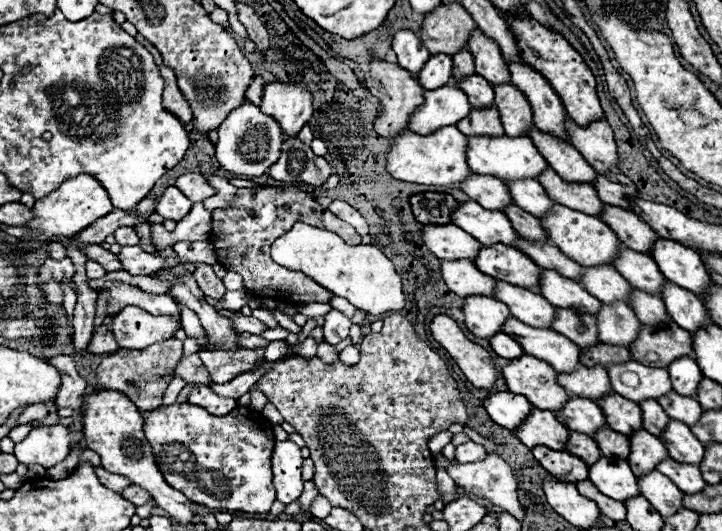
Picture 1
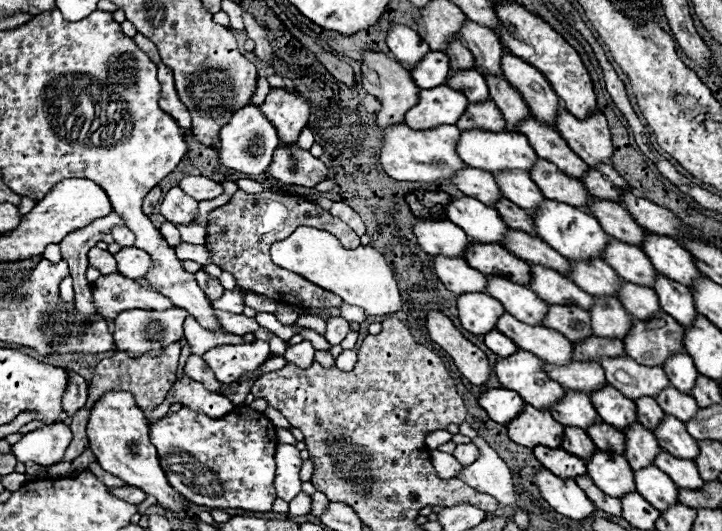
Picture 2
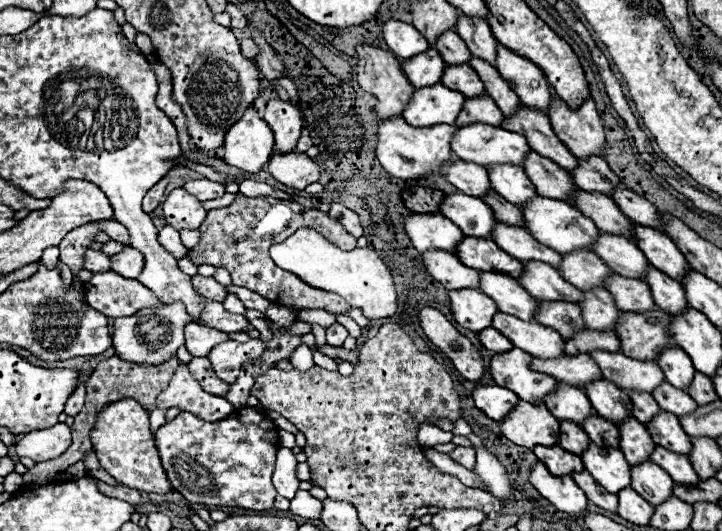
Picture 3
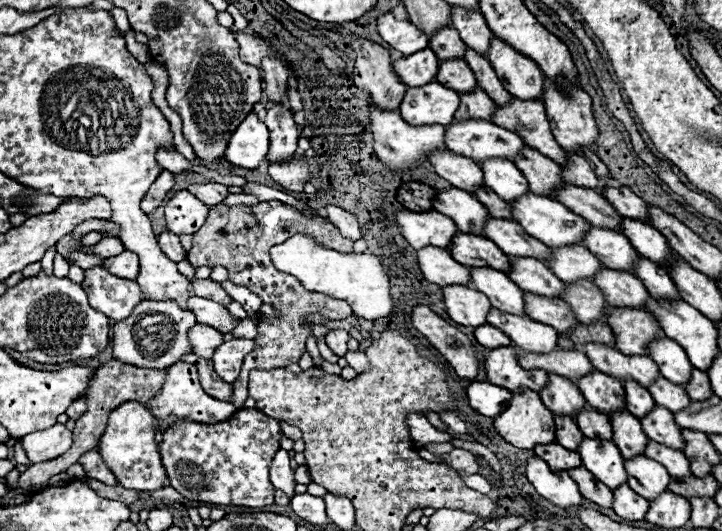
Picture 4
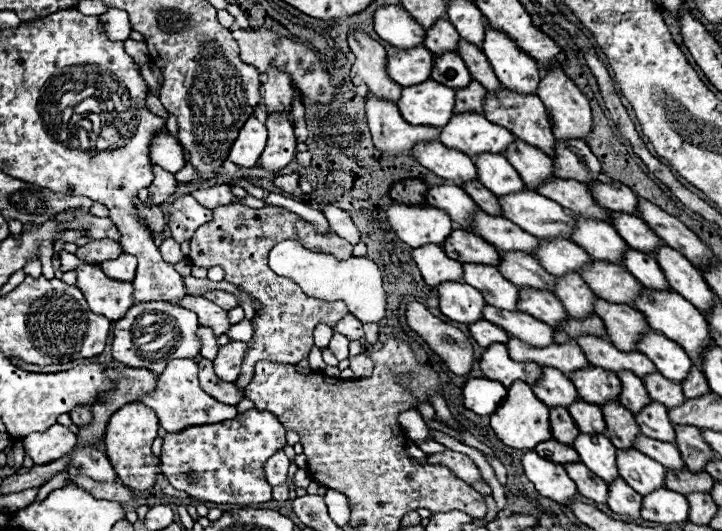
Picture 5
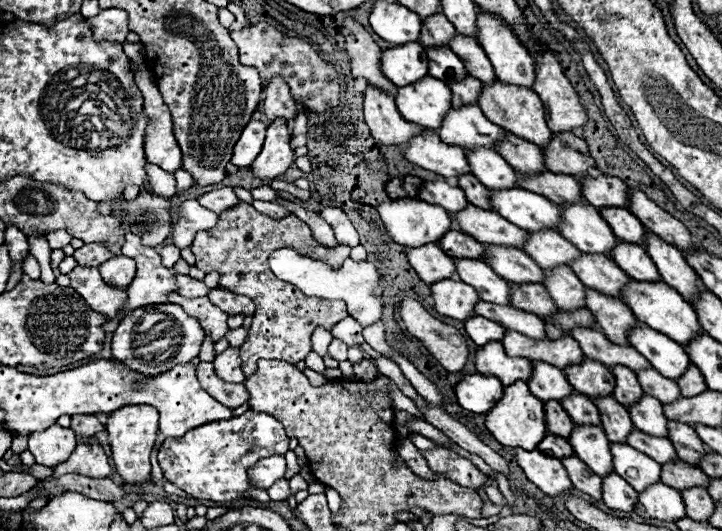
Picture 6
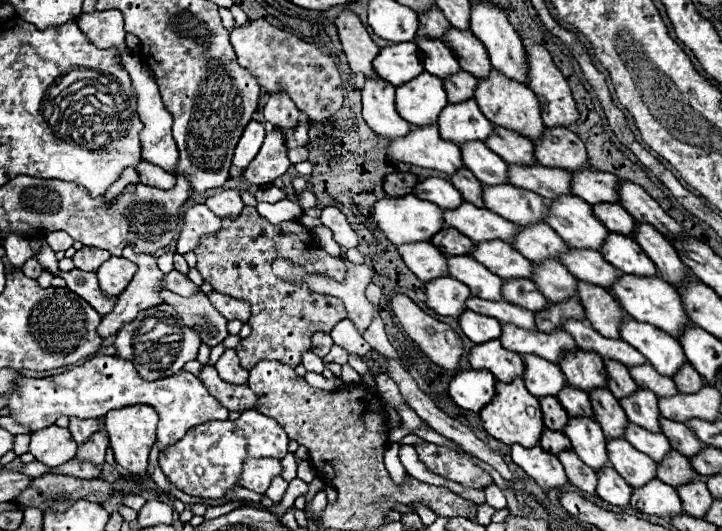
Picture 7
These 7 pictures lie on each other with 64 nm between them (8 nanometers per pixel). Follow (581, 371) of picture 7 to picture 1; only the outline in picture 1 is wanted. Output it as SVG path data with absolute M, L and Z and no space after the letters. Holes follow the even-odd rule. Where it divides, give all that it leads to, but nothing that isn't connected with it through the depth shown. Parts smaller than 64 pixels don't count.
M610 392L604 398L596 400L596 404L600 406L600 410L606 418L606 424L612 430L630 436L632 432L642 428L642 414L640 414L640 406L636 402L628 402L626 398L620 398L620 394Z

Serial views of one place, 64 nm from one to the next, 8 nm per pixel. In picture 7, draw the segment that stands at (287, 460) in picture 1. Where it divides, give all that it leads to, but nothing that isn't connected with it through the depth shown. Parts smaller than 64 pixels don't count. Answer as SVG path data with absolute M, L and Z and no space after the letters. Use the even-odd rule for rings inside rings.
M266 458L266 460L246 460L242 464L242 474L240 474L240 486L254 490L258 494L264 494L264 490L268 490L270 480L274 476L278 476L282 472L280 468L280 460L274 458Z

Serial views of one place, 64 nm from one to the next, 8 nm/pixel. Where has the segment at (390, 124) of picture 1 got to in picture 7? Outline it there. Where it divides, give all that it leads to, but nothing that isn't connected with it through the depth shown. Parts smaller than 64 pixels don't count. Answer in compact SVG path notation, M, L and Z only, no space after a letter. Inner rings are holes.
M344 8L338 18L336 18L336 30L342 42L342 50L348 58L348 64L352 68L352 72L362 72L368 78L378 78L374 68L372 68L372 60L378 54L378 46L374 44L374 40L370 38L368 30L364 28L364 24L360 22L360 18Z

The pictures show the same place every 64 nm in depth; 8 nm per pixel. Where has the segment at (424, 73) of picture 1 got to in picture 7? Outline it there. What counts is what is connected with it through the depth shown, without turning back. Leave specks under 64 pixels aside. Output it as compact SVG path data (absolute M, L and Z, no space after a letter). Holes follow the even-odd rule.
M414 42L380 48L372 64L376 74L394 86L402 86L424 72L424 62L420 62L420 50L416 50Z

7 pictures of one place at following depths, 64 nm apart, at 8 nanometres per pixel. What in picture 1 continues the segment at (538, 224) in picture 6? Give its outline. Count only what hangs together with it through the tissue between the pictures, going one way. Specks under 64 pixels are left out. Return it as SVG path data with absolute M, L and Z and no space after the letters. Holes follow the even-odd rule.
M562 204L552 206L542 218L542 228L548 236L548 240L560 248L562 254L566 254L568 258L576 260L582 266L600 266L600 264L612 264L614 256L618 254L622 242L616 238L616 234L612 234L612 230L596 216L588 216L584 212L566 208Z

